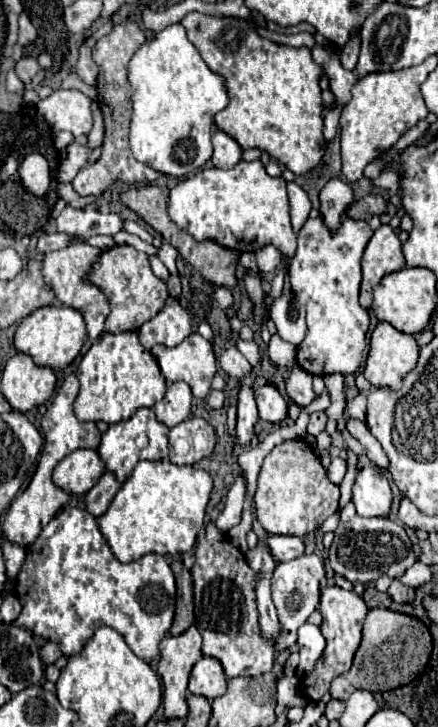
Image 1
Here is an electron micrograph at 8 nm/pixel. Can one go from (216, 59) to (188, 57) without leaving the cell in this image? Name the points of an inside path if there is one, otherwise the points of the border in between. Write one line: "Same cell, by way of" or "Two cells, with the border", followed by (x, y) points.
Two cells, with the border (186, 30), (190, 42), (194, 43), (194, 46), (202, 55), (204, 62), (210, 67), (210, 70), (224, 79), (225, 86)

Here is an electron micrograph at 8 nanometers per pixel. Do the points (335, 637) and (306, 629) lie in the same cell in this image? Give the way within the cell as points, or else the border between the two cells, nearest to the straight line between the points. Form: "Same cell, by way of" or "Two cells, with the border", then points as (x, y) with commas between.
Two cells, with the border (301, 679), (304, 679), (305, 675), (314, 669), (315, 663), (326, 647), (324, 635), (319, 626)

